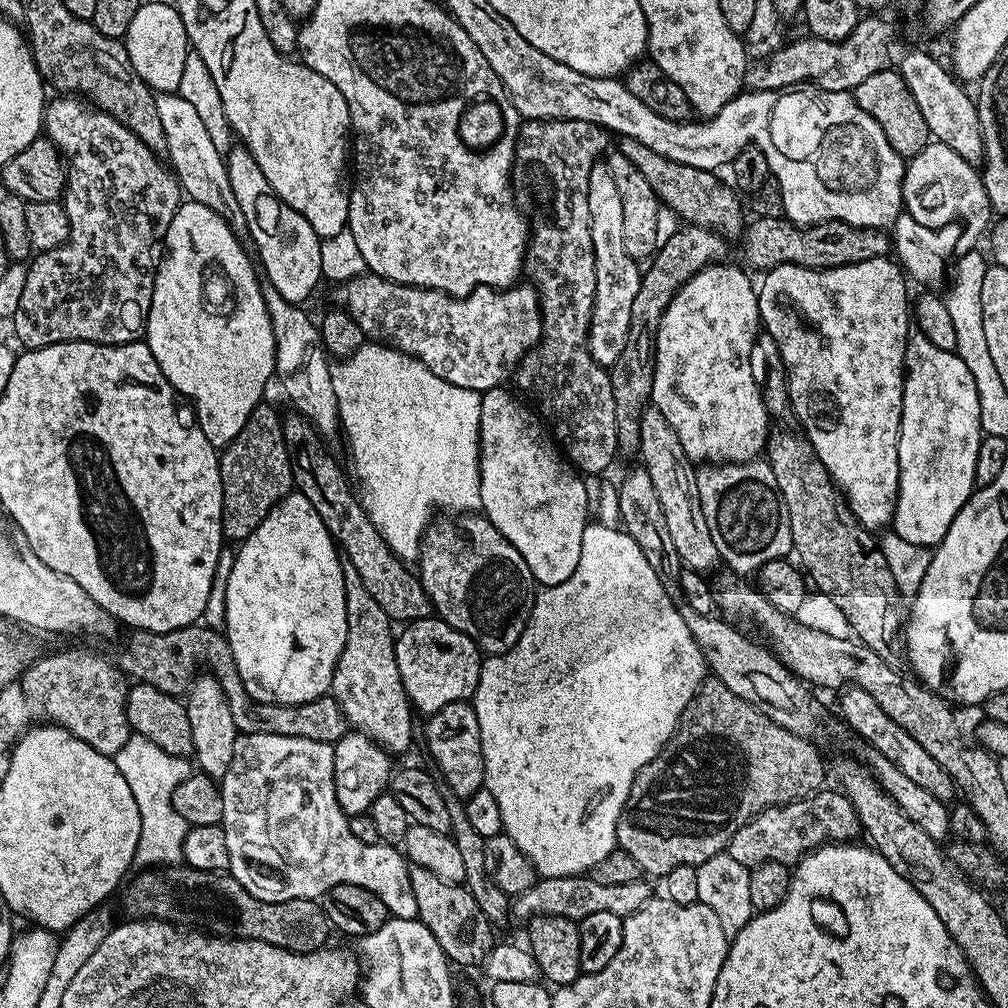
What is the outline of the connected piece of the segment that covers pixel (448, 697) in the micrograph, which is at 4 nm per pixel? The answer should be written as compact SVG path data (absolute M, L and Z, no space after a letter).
M435 615L413 620L404 633L395 637L396 661L402 686L417 713L431 714L450 706L450 702L471 701L476 695L482 653L466 634L454 630Z

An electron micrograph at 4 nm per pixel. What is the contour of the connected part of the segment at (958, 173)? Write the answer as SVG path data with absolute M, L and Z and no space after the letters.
M930 142L919 154L907 161L904 170L904 208L928 230L948 228L953 224L960 228L961 253L977 247L980 235L989 227L988 195L981 173L968 164L950 146Z

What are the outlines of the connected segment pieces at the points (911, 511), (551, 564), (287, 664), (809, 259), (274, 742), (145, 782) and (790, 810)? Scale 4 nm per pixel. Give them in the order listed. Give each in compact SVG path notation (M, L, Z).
M913 331L908 337L908 349L904 355L906 375L904 377L904 397L902 398L902 422L898 438L898 466L900 481L896 495L896 513L892 516L891 527L895 535L901 536L914 546L932 548L946 538L950 522L962 510L974 489L974 462L978 462L978 446L982 439L979 420L978 390L966 362L955 352L938 350L930 338L919 331Z
M501 386L491 388L489 392L480 393L480 493L482 494L480 508L483 515L487 516L488 520L508 539L510 546L514 546L514 550L518 550L518 554L522 554L522 558L526 558L526 566L530 566L530 574L536 580L537 585L545 588L558 586L562 582L566 582L566 578L570 578L570 574L574 574L574 566L578 566L578 554L582 554L582 534L590 523L588 488L584 485L585 477L573 468L562 455L561 449L557 447L553 437L546 431L541 417L535 411L530 410L529 405L519 395L511 396L506 389L507 387Z
M293 490L283 496L272 507L270 514L262 518L258 530L254 530L254 534L247 536L236 548L234 566L230 570L230 582L226 582L226 618L222 631L228 637L230 654L234 654L234 666L238 668L238 674L250 698L260 700L263 704L305 704L325 695L331 689L332 675L342 654L342 646L346 642L346 590L342 574L342 556L326 530L326 522L318 518L318 510L310 506L310 501L301 492Z
M762 216L753 221L753 224L751 221L747 225L742 236L745 260L743 263L749 269L767 270L783 264L793 264L803 268L844 268L847 264L888 256L890 252L890 236L884 230L855 228L837 220L794 226L791 220L780 216Z
M245 732L237 735L234 742L234 756L230 758L230 768L219 781L220 793L222 794L222 827L226 834L226 846L230 850L230 866L228 872L254 898L262 902L286 902L287 900L316 900L324 895L326 890L330 890L339 884L353 884L362 886L378 898L387 906L389 913L397 920L415 920L418 902L414 902L414 890L410 890L409 863L402 855L399 847L391 844L367 844L358 842L354 834L350 834L348 817L345 816L342 806L338 806L338 798L334 790L334 747L326 742L310 742L310 738L286 738L282 734L250 734Z
M135 734L129 735L114 759L122 778L126 778L126 783L130 785L134 802L138 802L140 833L135 863L141 869L179 865L184 859L184 839L190 826L182 814L174 810L172 799L178 782L192 775L193 765L185 757L166 754L166 750L154 746L154 742Z
M821 790L805 796L803 800L762 810L757 816L750 818L746 826L739 828L734 838L730 838L726 853L749 870L768 862L795 866L803 856L807 856L821 844L855 841L862 832L860 820L843 791L835 791Z

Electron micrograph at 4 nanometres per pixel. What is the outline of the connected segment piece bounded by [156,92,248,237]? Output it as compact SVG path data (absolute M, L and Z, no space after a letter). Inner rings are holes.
M174 92L159 93L156 106L158 119L162 122L162 134L166 138L166 160L180 184L181 193L188 200L210 206L210 210L218 213L232 227L232 233L243 237L248 227L242 206L238 206L238 198L234 198L234 190L230 190L228 165L225 157L214 146L201 116L194 111L194 106L190 106L190 102L186 102L186 98Z

